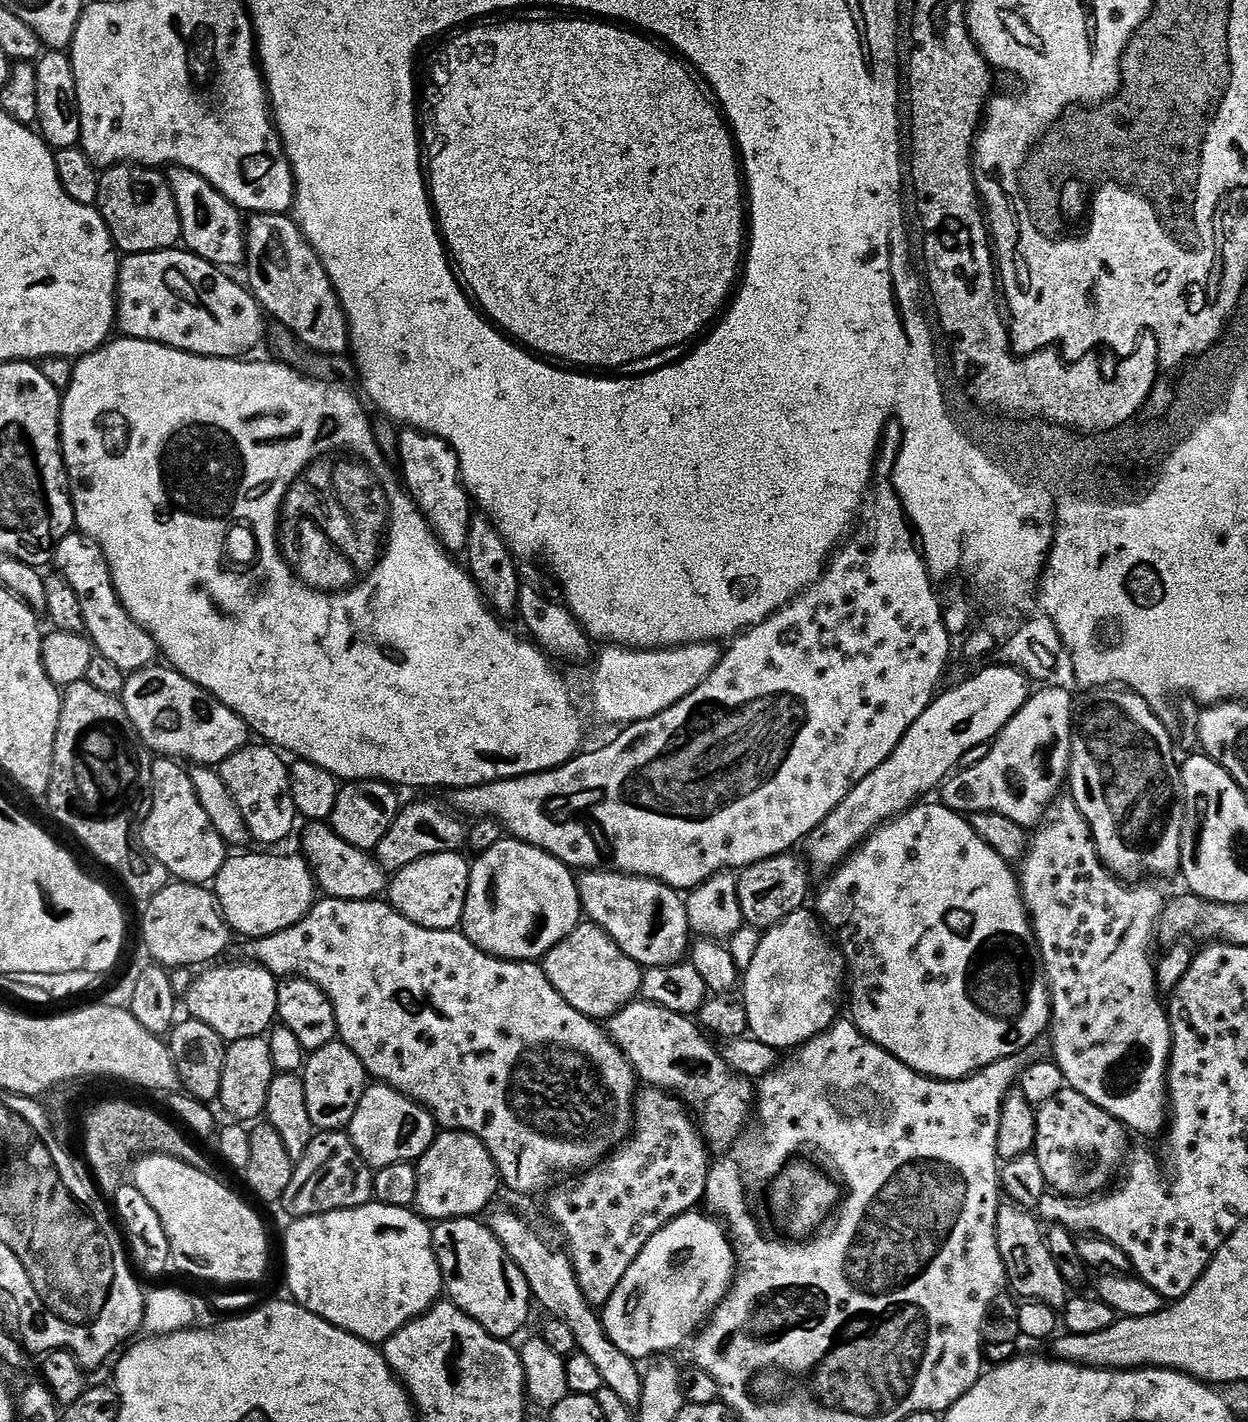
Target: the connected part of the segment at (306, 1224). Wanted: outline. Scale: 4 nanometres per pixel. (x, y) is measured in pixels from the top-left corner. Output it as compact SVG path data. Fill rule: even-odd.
M369 1202L357 1208L339 1208L333 1212L323 1212L317 1216L301 1216L293 1219L291 1223L288 1233L284 1236L284 1268L288 1271L288 1288L292 1291L290 1293L291 1299L297 1304L304 1305L312 1312L317 1312L323 1320L338 1322L341 1328L354 1330L357 1336L371 1338L376 1342L387 1340L404 1323L413 1319L417 1314L423 1313L439 1297L436 1295L442 1292L440 1264L436 1261L436 1251L432 1245L432 1228L429 1221L413 1211L411 1207Z

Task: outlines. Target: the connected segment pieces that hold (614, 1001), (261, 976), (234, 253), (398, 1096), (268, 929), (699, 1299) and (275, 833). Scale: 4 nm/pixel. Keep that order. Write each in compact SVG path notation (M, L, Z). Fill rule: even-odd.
M596 923L577 924L576 929L542 957L542 967L544 976L554 986L554 990L558 990L560 997L574 1006L574 1010L584 1016L591 1016L597 1022L615 1016L642 988L641 966L624 954Z
M259 962L216 968L193 982L188 992L187 1015L206 1022L225 1041L240 1040L244 1036L263 1033L263 1028L267 1029L277 1019L279 988L275 974Z
M172 166L172 169L167 169L166 175L176 199L180 215L178 232L184 235L183 243L203 260L217 266L243 265L246 260L246 224L242 216L240 220L239 210L228 201L229 197L192 168Z
M369 1087L365 1091L364 1097L360 1099L360 1105L356 1108L356 1113L352 1116L351 1124L346 1128L347 1135L352 1137L356 1149L376 1170L388 1164L411 1161L422 1148L419 1138L412 1136L411 1132L411 1128L416 1128L420 1124L421 1109L417 1101L400 1090L389 1091L390 1094L387 1096L383 1092L385 1089L380 1088Z
M252 852L249 856L229 855L214 881L214 895L220 911L237 932L248 936L266 937L289 924L296 924L317 899L318 880L312 865L303 855L263 856Z
M698 1210L690 1212L684 1212L680 1216L676 1216L674 1219L669 1220L666 1227L660 1228L653 1234L650 1239L647 1240L646 1246L642 1248L635 1260L630 1264L630 1268L626 1270L626 1274L622 1276L618 1286L611 1292L611 1298L616 1300L616 1336L608 1336L610 1340L623 1351L628 1357L637 1362L655 1357L659 1354L671 1353L672 1349L679 1346L689 1335L695 1335L699 1328L707 1321L707 1318L715 1311L717 1305L724 1300L725 1294L728 1293L728 1289L731 1288L731 1284L736 1276L736 1269L734 1270L734 1263L736 1263L736 1257L732 1249L732 1243L723 1225L720 1226L708 1226L708 1222L699 1213Z
M264 742L259 743L252 744L249 748L240 748L237 752L229 751L219 761L218 771L234 802L238 802L242 818L246 818L251 839L261 840L264 844L276 844L291 834L292 827L295 826L296 820L298 821L298 813L296 804L292 801L289 765L284 765L283 758L279 756L281 753L275 747Z

